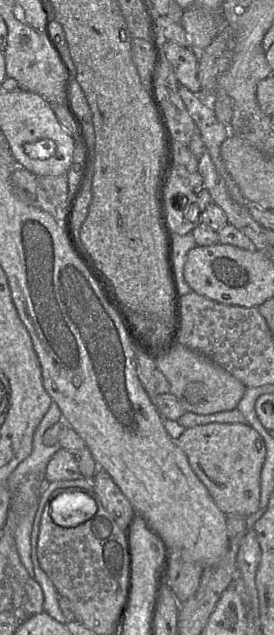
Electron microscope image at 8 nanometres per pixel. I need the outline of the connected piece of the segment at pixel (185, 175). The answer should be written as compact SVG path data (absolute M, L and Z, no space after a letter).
M171 164L165 184L168 223L174 234L192 232L201 222L201 213L213 203L201 174Z

